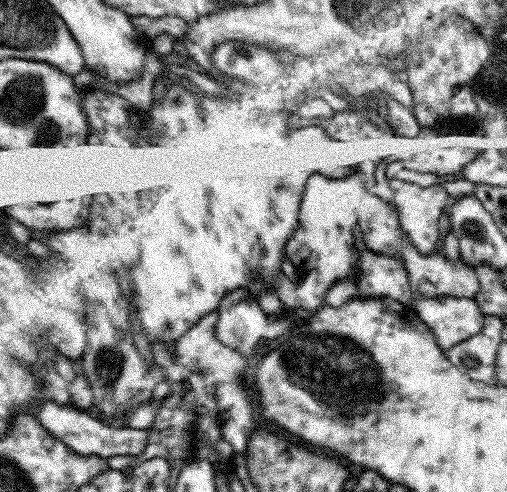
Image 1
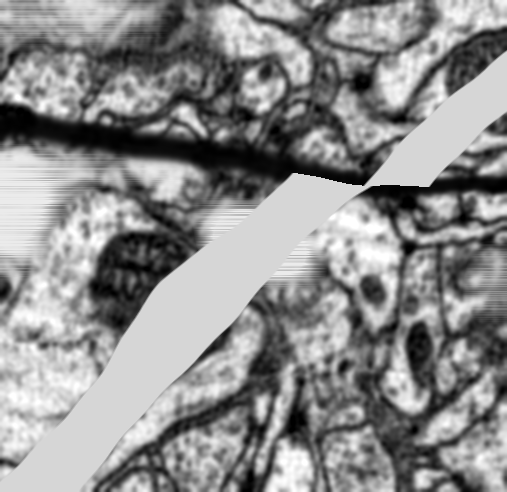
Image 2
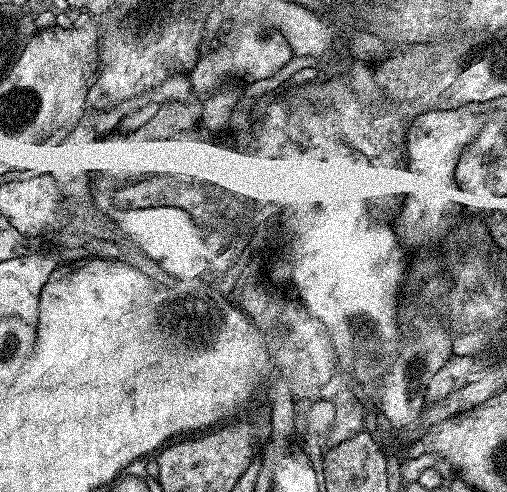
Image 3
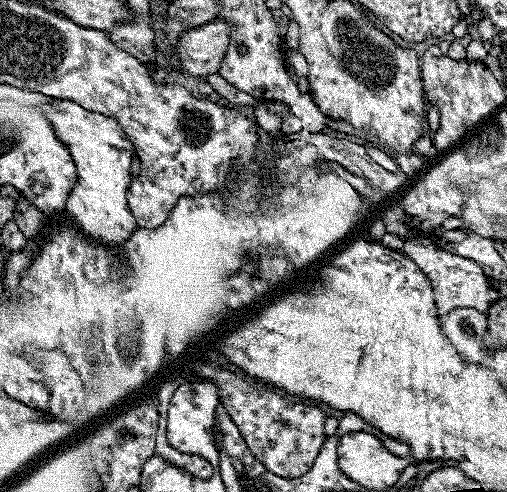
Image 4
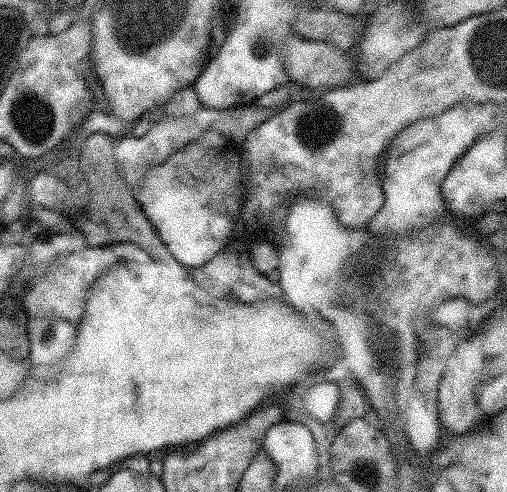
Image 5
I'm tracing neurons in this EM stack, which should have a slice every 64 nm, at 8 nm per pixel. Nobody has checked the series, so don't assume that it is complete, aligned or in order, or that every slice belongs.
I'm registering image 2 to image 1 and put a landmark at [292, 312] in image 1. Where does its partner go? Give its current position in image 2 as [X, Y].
[176, 213]

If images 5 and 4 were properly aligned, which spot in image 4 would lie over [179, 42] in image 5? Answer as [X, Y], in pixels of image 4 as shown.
[337, 83]

